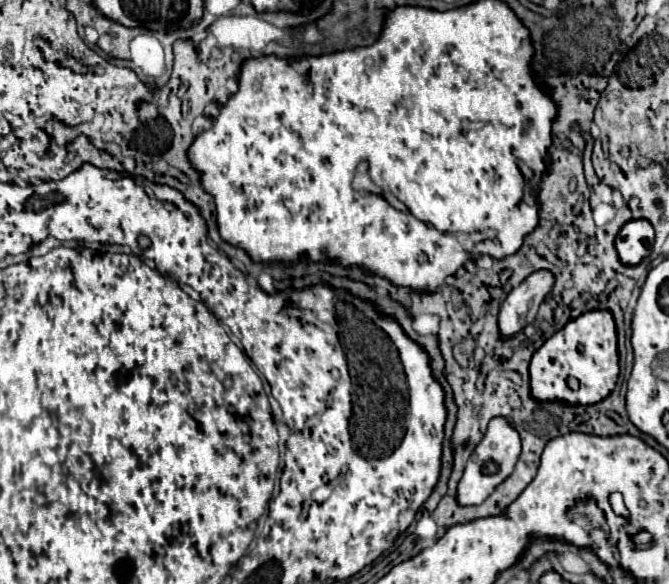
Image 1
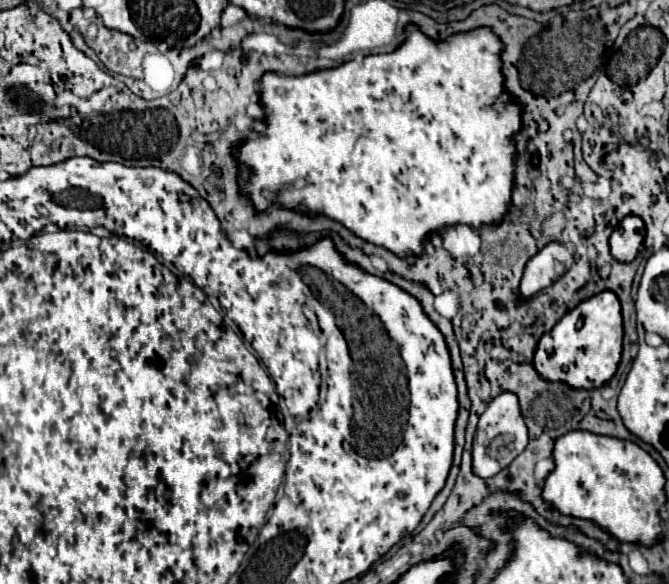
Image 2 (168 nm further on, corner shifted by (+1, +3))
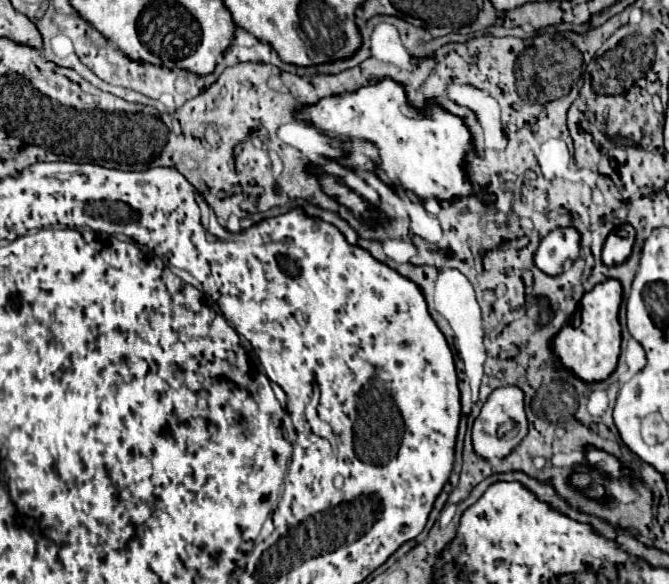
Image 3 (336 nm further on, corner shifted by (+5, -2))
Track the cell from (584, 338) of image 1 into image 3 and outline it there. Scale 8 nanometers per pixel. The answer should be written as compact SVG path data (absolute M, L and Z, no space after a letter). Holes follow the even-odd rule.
M607 279L603 283L597 283L597 287L585 293L581 299L579 321L567 323L553 339L553 351L559 363L571 369L579 379L587 383L607 379L617 365L619 345L621 345L621 325L617 319L621 295L623 295L623 289L617 279Z

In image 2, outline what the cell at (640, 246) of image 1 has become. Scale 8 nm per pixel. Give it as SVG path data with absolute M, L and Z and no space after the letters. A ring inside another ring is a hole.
M625 216L609 238L611 254L619 262L631 262L639 254L645 238L645 222L639 216Z

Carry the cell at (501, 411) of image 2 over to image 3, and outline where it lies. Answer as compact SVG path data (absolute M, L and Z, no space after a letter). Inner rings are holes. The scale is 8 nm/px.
M515 385L499 387L487 397L479 417L473 423L473 447L475 447L475 453L479 457L489 459L489 461L491 459L503 459L527 435L527 415L525 415L525 403L523 401L525 401L523 391Z

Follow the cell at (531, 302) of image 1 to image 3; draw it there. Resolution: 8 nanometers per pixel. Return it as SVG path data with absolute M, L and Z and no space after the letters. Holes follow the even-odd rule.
M575 227L553 229L539 245L535 253L535 265L547 275L559 275L567 271L579 257L581 235Z

